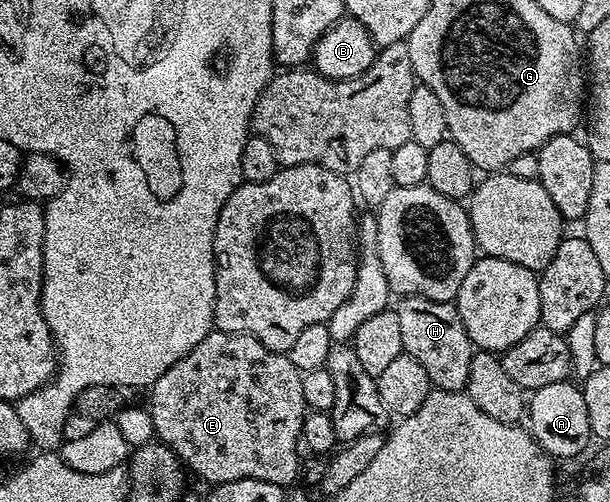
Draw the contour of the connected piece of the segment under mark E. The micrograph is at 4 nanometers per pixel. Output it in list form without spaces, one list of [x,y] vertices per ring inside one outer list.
[[[213,330],[194,349],[190,350],[181,360],[175,362],[165,373],[155,381],[148,389],[149,392],[149,413],[152,431],[160,443],[165,444],[173,451],[182,464],[190,473],[202,476],[206,485],[212,486],[223,482],[235,482],[239,478],[259,478],[263,482],[275,482],[282,486],[293,486],[299,480],[299,473],[303,468],[303,460],[296,453],[296,443],[301,439],[303,430],[303,418],[307,411],[303,402],[302,372],[290,362],[288,355],[275,350],[267,350],[263,342],[259,342],[254,336],[248,336],[242,332],[218,332]]]

